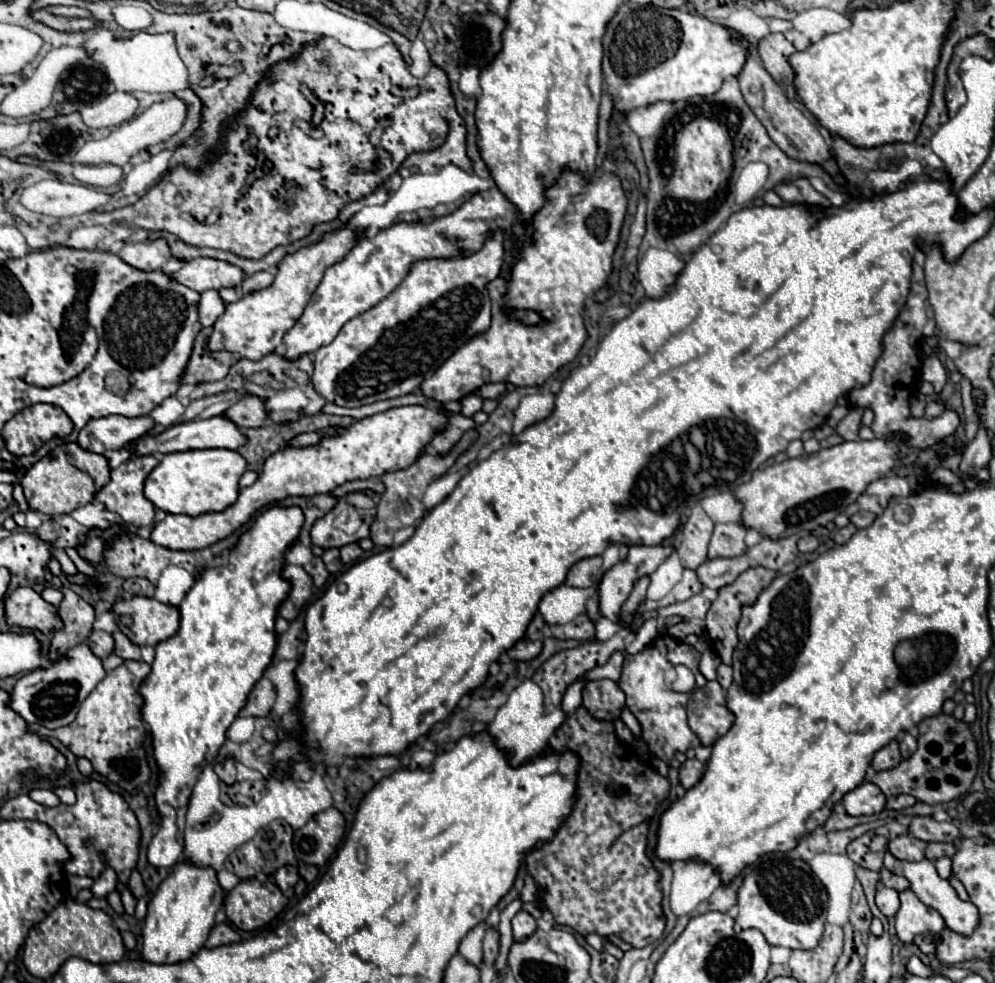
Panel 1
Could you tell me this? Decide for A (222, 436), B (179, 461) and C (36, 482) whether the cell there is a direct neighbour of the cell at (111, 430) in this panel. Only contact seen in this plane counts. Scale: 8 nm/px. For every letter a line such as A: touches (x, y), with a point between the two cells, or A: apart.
A: touches (137, 439)
B: apart
C: touches (89, 450)

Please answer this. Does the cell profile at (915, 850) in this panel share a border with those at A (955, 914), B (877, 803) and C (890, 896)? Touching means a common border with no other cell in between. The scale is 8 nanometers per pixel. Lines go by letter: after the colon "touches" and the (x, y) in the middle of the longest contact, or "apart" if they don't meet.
A: touches (903, 859)
B: apart
C: apart

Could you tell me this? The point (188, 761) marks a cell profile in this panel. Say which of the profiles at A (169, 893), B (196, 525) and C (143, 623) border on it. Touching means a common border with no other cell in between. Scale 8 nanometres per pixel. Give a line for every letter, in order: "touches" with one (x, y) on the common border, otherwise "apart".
A: touches (176, 861)
B: touches (266, 507)
C: touches (175, 632)

